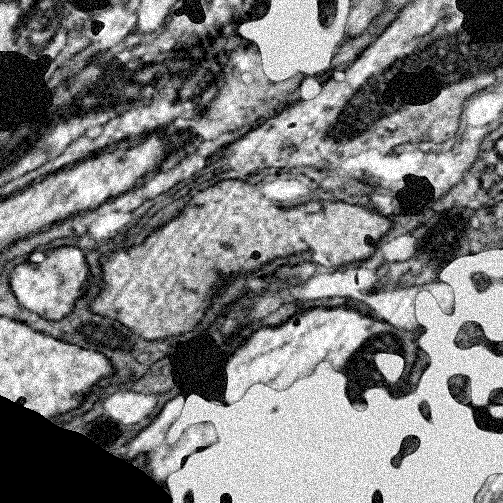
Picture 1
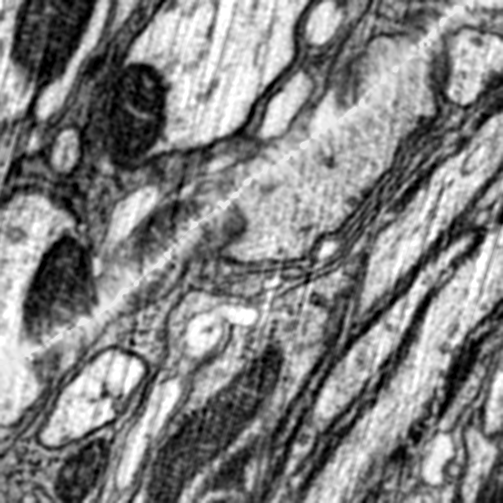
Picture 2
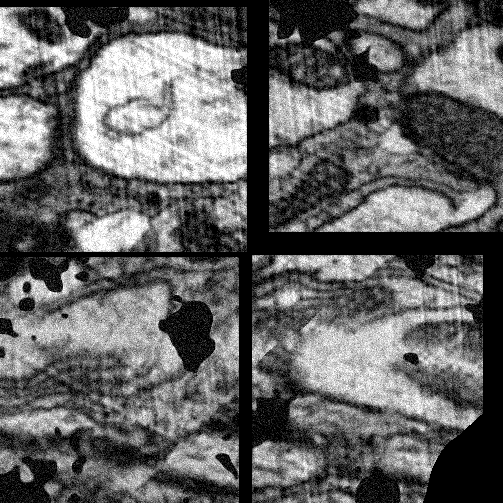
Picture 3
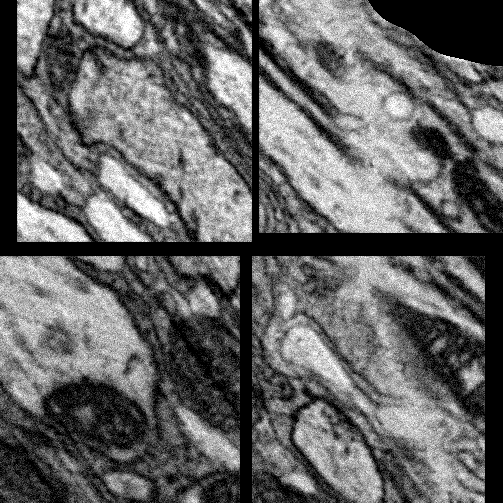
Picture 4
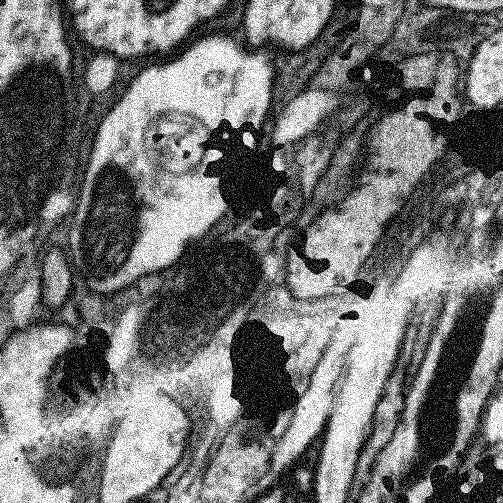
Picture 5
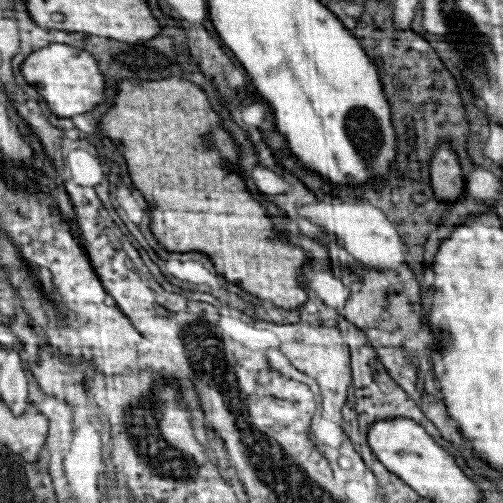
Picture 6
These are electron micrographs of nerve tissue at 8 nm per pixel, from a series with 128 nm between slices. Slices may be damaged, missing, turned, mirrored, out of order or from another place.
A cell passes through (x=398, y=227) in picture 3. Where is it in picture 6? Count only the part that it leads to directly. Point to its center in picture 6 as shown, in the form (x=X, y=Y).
(x=403, y=446)

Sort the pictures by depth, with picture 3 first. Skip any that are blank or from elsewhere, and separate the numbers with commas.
3, 5, 4, 2, 1, 6

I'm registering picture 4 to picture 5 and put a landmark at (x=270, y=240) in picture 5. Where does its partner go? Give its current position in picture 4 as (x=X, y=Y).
(x=180, y=278)

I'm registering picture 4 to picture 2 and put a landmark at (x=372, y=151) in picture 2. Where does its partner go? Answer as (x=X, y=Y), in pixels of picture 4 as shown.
(x=173, y=141)

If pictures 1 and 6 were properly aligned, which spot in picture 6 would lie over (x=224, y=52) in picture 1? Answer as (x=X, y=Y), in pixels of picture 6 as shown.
(x=92, y=390)

